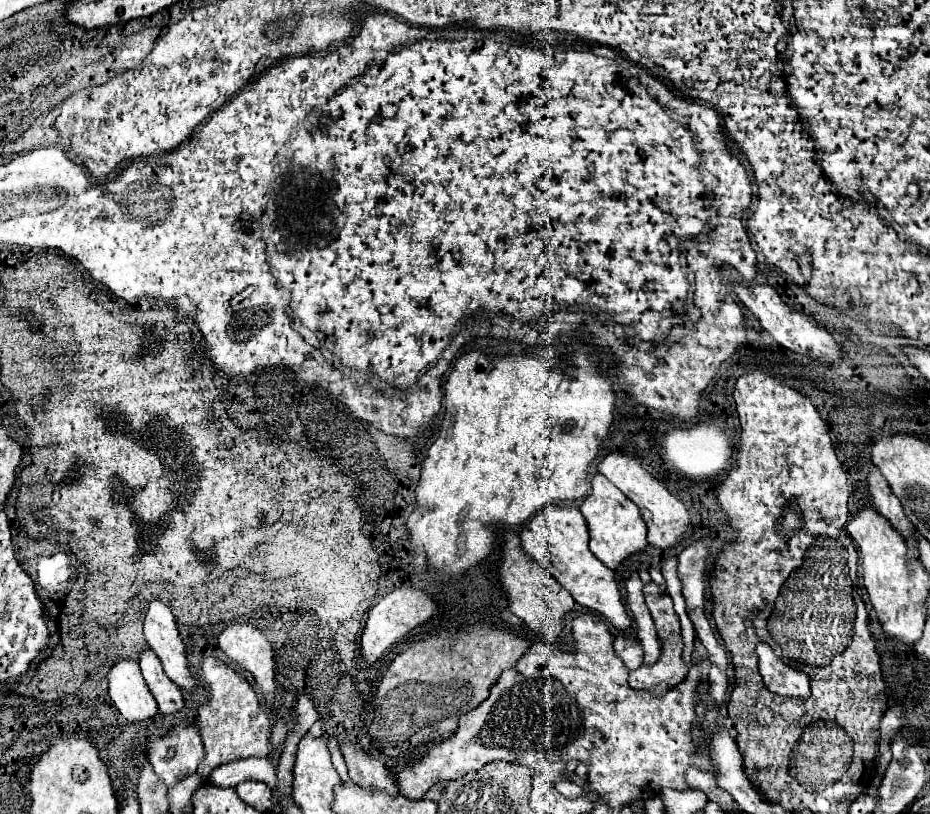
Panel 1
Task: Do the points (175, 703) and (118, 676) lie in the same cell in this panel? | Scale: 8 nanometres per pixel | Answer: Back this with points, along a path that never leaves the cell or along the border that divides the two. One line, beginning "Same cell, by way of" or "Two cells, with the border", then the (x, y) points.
Two cells, with the border (138, 661), (141, 673), (147, 682), (147, 687), (157, 700), (160, 715)

